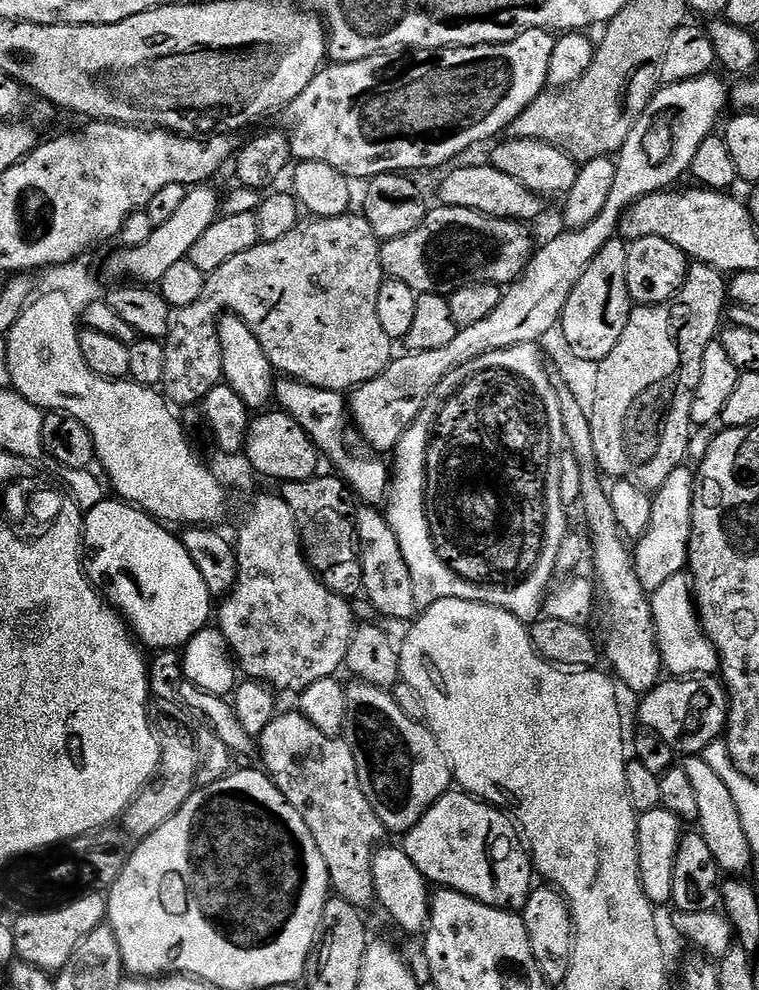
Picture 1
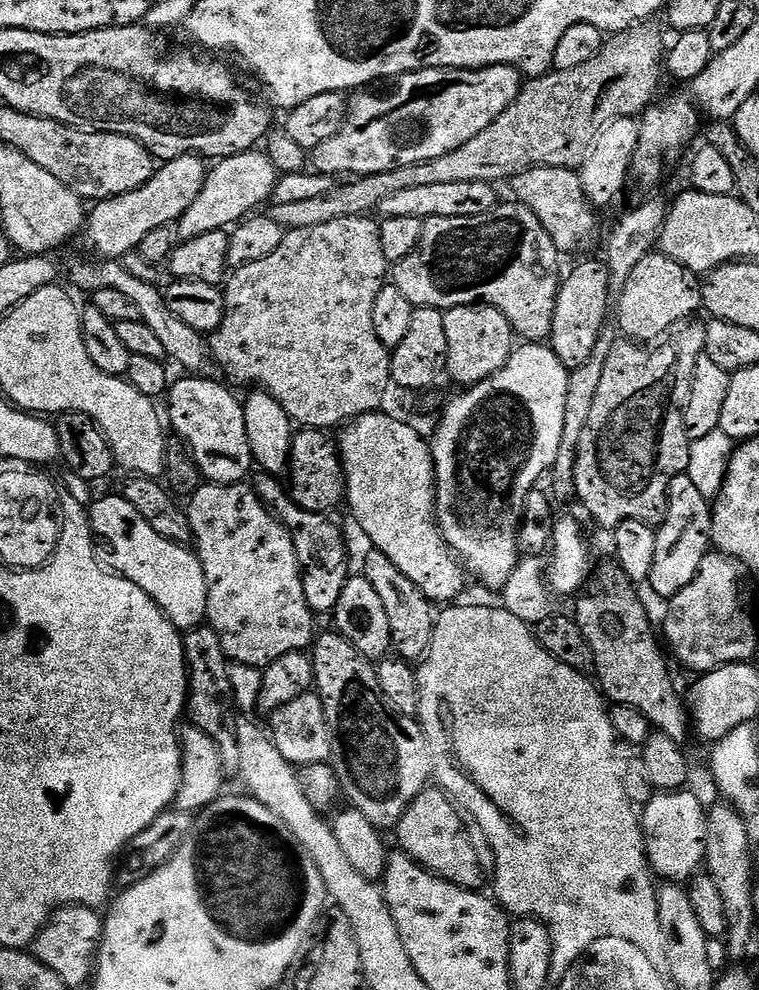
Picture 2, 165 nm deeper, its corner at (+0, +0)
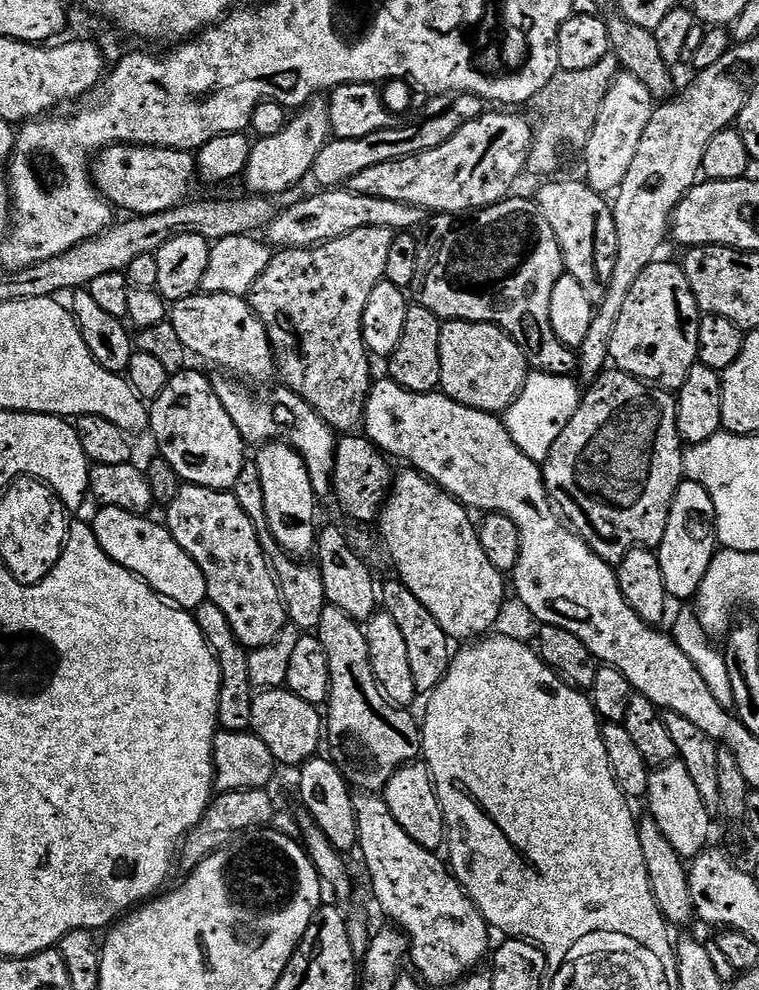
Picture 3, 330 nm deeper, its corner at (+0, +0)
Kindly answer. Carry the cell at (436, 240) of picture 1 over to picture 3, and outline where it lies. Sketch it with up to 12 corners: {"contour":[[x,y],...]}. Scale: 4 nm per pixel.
{"contour":[[531,200],[436,214],[411,291],[497,324],[533,372],[578,356],[550,326],[564,255]]}

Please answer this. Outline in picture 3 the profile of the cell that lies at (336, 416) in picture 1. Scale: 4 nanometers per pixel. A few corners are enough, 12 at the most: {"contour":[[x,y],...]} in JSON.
{"contour":[[415,470],[378,529],[453,641],[491,633],[505,573],[469,509]]}

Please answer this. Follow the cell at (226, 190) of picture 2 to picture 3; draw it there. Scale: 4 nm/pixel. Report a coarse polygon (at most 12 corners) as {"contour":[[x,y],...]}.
{"contour":[[313,99],[253,143],[242,177],[269,198],[311,173],[328,145],[327,103]]}

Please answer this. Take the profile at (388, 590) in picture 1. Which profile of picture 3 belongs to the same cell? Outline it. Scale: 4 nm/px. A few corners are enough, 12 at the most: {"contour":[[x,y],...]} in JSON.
{"contour":[[400,579],[383,611],[402,629],[417,693],[431,694],[454,655],[434,614]]}

